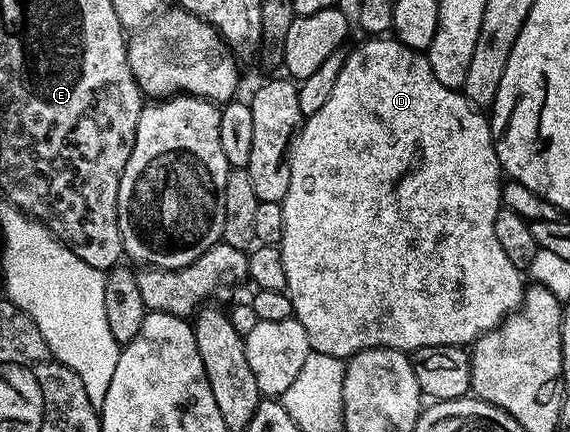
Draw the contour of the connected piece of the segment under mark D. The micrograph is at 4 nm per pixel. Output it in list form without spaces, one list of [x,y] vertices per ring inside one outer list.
[[[368,37],[363,41],[365,43],[361,47],[356,47],[352,52],[347,52],[344,55],[344,64],[330,89],[330,98],[326,100],[326,105],[322,105],[322,109],[318,109],[318,113],[305,118],[304,126],[297,133],[287,154],[290,165],[290,189],[282,204],[285,231],[282,233],[282,241],[278,246],[282,253],[282,265],[286,265],[286,290],[292,302],[292,314],[302,325],[302,329],[306,329],[306,337],[310,341],[313,351],[330,353],[330,357],[338,357],[345,361],[351,359],[353,355],[357,355],[362,349],[374,347],[389,347],[411,353],[423,347],[464,347],[471,345],[481,335],[495,331],[513,311],[520,310],[526,290],[526,282],[524,283],[523,277],[520,276],[523,275],[521,268],[510,265],[510,257],[506,257],[506,252],[502,250],[502,245],[498,245],[498,237],[494,233],[494,217],[498,217],[498,213],[502,210],[502,168],[496,156],[496,140],[492,137],[491,122],[486,118],[485,112],[481,108],[475,107],[460,91],[442,85],[442,81],[438,81],[438,77],[434,77],[434,69],[430,69],[427,54],[415,51],[395,37]]]

